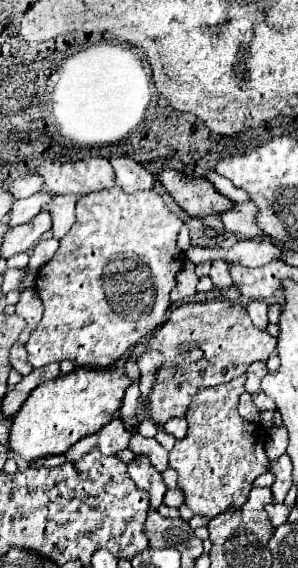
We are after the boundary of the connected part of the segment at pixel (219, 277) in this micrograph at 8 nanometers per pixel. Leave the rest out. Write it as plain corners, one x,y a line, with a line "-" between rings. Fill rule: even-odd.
215,260
215,262
213,262
213,270
209,272
209,278
213,280
213,286
219,288
219,290
225,290
225,288
229,288
229,286
233,284
231,278
229,278
225,260

